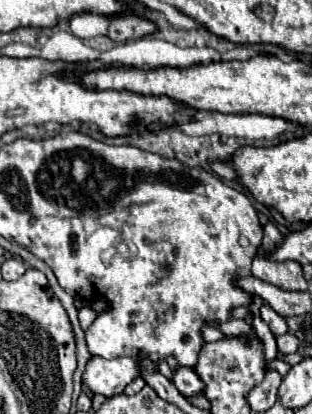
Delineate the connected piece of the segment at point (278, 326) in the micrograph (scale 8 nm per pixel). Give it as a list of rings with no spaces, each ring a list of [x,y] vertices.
[[[264,303],[264,305],[260,307],[260,317],[262,317],[262,321],[270,327],[270,331],[272,331],[276,337],[288,333],[288,325],[286,325],[284,317],[278,315],[274,309],[270,309],[270,305]]]

